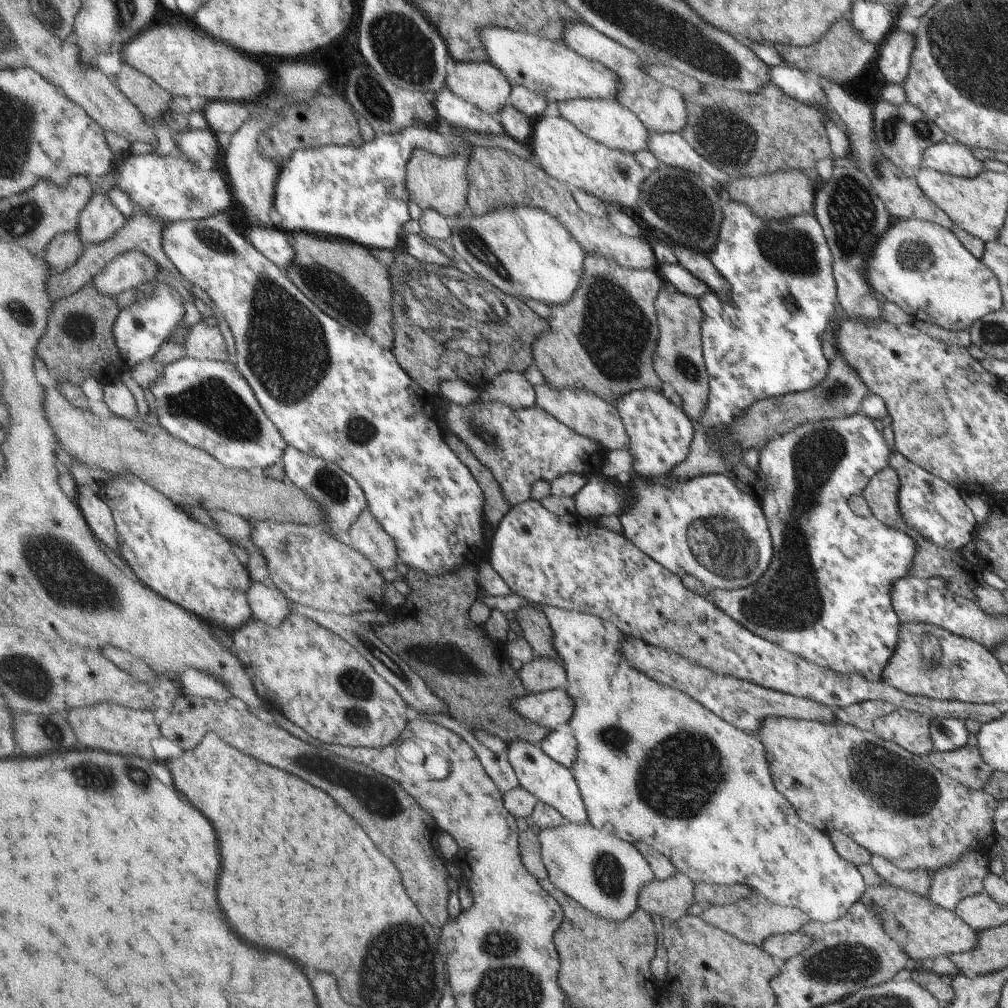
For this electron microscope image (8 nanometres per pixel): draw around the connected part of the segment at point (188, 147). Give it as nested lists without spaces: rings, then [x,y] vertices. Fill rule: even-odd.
[[[209,126],[206,131],[186,130],[186,132],[174,134],[174,138],[178,148],[184,152],[188,159],[193,159],[201,163],[202,166],[208,166],[208,164],[218,164],[216,161],[220,156],[220,150],[224,150],[217,134]]]

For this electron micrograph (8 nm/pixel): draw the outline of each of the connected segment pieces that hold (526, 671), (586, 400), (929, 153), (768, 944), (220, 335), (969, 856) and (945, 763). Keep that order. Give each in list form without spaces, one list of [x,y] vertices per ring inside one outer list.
[[[534,656],[523,664],[520,678],[532,695],[552,689],[566,690],[569,685],[563,663],[550,657]]]
[[[548,384],[535,385],[536,406],[548,411],[548,414],[555,415],[561,423],[565,423],[572,430],[579,431],[585,437],[593,438],[594,441],[600,442],[604,450],[626,450],[630,452],[630,443],[627,430],[619,415],[618,409],[602,397],[594,393],[581,391],[576,388],[564,388],[556,390],[549,387]]]
[[[940,141],[923,151],[924,166],[955,177],[978,177],[985,170],[984,165],[972,155],[970,149],[962,143]]]
[[[802,931],[778,933],[765,938],[762,947],[774,960],[781,964],[807,949],[812,944],[812,937]]]
[[[195,326],[187,342],[189,356],[218,361],[230,360],[230,348],[224,332],[218,326]]]
[[[968,849],[962,861],[948,865],[933,874],[928,900],[953,911],[964,897],[982,893],[991,859],[978,851]]]
[[[968,744],[956,751],[932,751],[928,759],[942,774],[977,788],[989,782],[994,771],[983,761],[979,748]]]

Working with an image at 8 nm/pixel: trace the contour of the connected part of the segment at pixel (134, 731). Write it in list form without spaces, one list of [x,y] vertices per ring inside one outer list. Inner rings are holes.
[[[101,703],[95,707],[72,709],[68,719],[75,728],[82,746],[90,746],[92,750],[120,752],[128,756],[142,756],[152,762],[157,760],[156,738],[163,735],[163,730],[156,722],[154,709],[132,709],[113,703]]]

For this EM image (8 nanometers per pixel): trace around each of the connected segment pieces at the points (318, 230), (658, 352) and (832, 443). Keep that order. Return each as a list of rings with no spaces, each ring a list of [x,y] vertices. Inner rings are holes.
[[[446,86],[437,93],[433,106],[437,115],[452,128],[454,134],[441,134],[432,129],[406,127],[397,133],[375,135],[375,140],[361,147],[328,145],[317,149],[300,149],[279,176],[276,212],[280,225],[287,232],[310,233],[323,237],[346,239],[369,250],[398,248],[398,230],[410,220],[407,170],[412,153],[428,151],[440,157],[452,157],[468,147],[466,138],[458,130],[480,134],[505,134],[503,124],[494,115],[486,114],[470,102],[458,98]]]
[[[660,293],[659,309],[659,340],[655,348],[655,371],[659,378],[670,384],[674,392],[682,398],[680,408],[686,412],[694,428],[701,422],[701,416],[710,400],[710,375],[703,357],[702,322],[704,310],[699,299],[683,293]]]
[[[858,412],[843,419],[828,419],[818,422],[804,423],[797,426],[791,433],[776,437],[764,445],[759,456],[759,467],[765,480],[765,493],[763,494],[764,508],[768,510],[767,522],[772,522],[772,534],[776,534],[776,550],[780,550],[781,558],[776,558],[776,566],[764,572],[764,578],[756,581],[755,585],[739,589],[715,589],[713,602],[729,617],[735,619],[742,626],[748,627],[754,634],[776,643],[788,652],[818,663],[820,666],[832,669],[837,673],[860,675],[870,680],[871,683],[880,683],[883,680],[883,670],[888,661],[895,655],[900,634],[900,618],[892,604],[891,590],[894,582],[900,577],[908,576],[918,552],[918,543],[907,532],[889,527],[880,522],[876,517],[857,515],[850,505],[852,497],[862,494],[871,482],[871,478],[883,468],[888,467],[888,455],[892,450],[884,440],[882,433],[874,426],[868,414]]]

